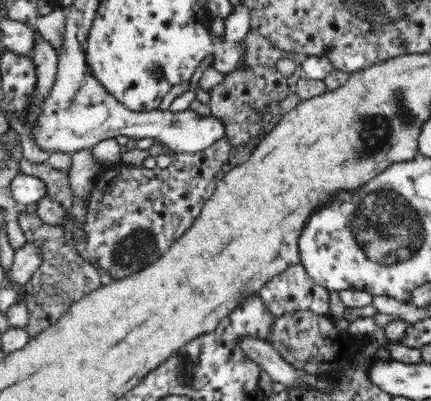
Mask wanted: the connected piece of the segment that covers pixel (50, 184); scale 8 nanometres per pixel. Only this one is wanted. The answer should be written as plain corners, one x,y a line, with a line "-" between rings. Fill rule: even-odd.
26,158
19,160
19,171
28,176
35,176
44,182
47,188
47,196
57,202
67,214
70,221
70,208
72,208
72,189
70,189
69,175
64,171
46,163
32,163

